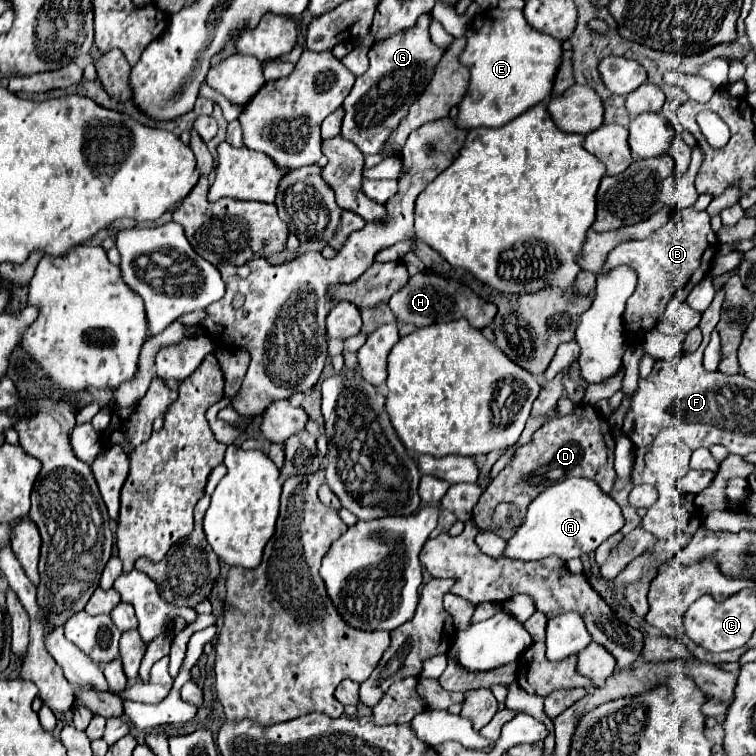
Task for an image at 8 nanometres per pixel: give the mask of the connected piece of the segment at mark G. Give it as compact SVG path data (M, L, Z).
M420 15L412 29L404 29L404 33L396 33L396 37L388 37L372 45L370 69L356 77L352 93L344 99L344 121L340 135L352 141L364 155L374 155L380 151L382 143L390 137L390 133L398 127L400 119L406 115L408 107L428 85L436 63L440 61L444 49L432 43L428 35L430 15Z

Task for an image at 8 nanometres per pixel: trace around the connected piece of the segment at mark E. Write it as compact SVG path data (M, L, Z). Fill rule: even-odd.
M498 7L482 11L466 31L466 47L458 55L458 61L468 67L470 71L470 83L468 91L458 103L458 115L456 115L456 125L460 129L472 129L472 127L502 127L528 111L530 107L542 103L544 99L550 99L552 95L552 83L556 77L556 71L562 63L562 41L544 35L536 29L532 29L522 11L502 11Z

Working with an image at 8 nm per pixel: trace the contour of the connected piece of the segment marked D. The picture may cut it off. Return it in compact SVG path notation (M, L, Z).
M576 405L572 413L556 417L544 423L530 439L530 443L516 449L512 461L492 479L488 489L482 493L480 501L472 511L472 521L480 531L494 531L492 513L502 501L534 501L544 489L562 481L566 477L588 477L594 479L600 489L610 493L616 473L614 473L614 437L608 421L592 405Z

